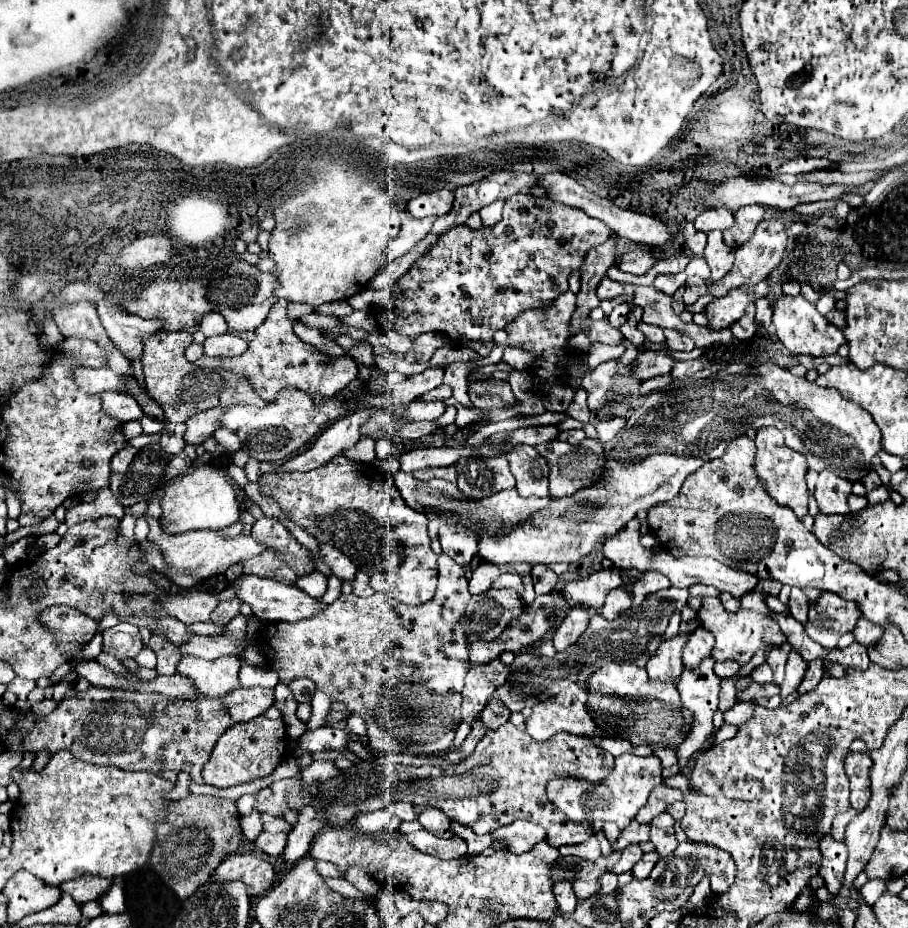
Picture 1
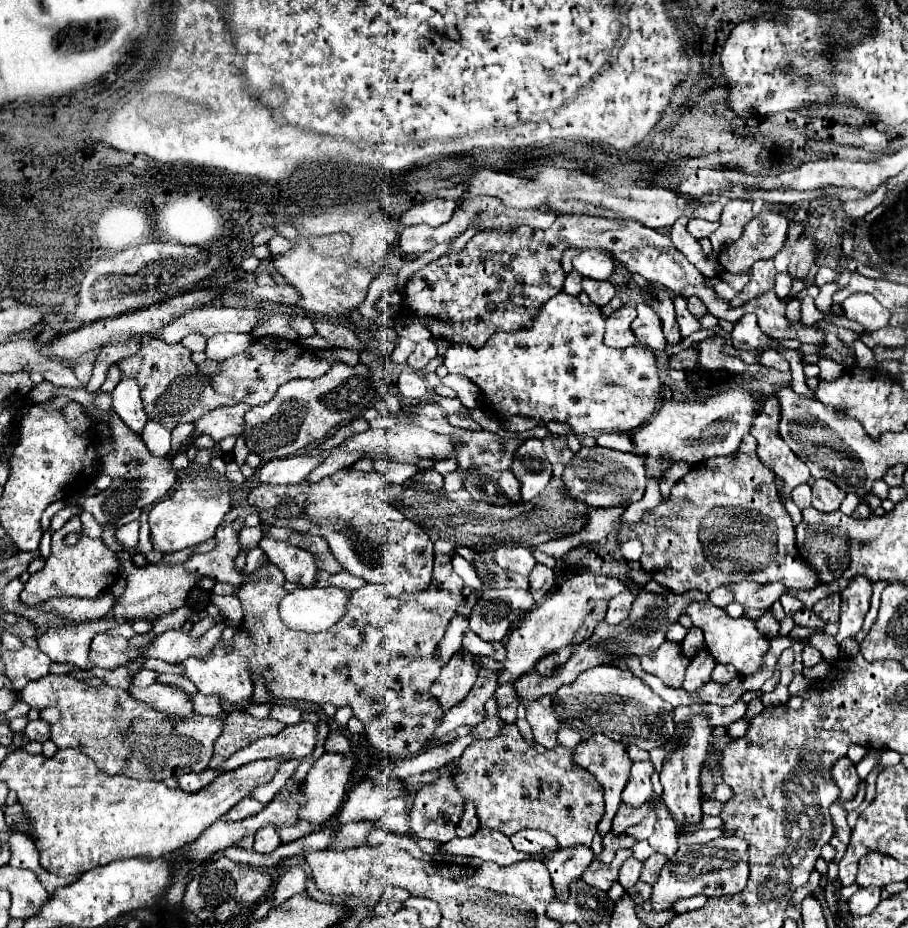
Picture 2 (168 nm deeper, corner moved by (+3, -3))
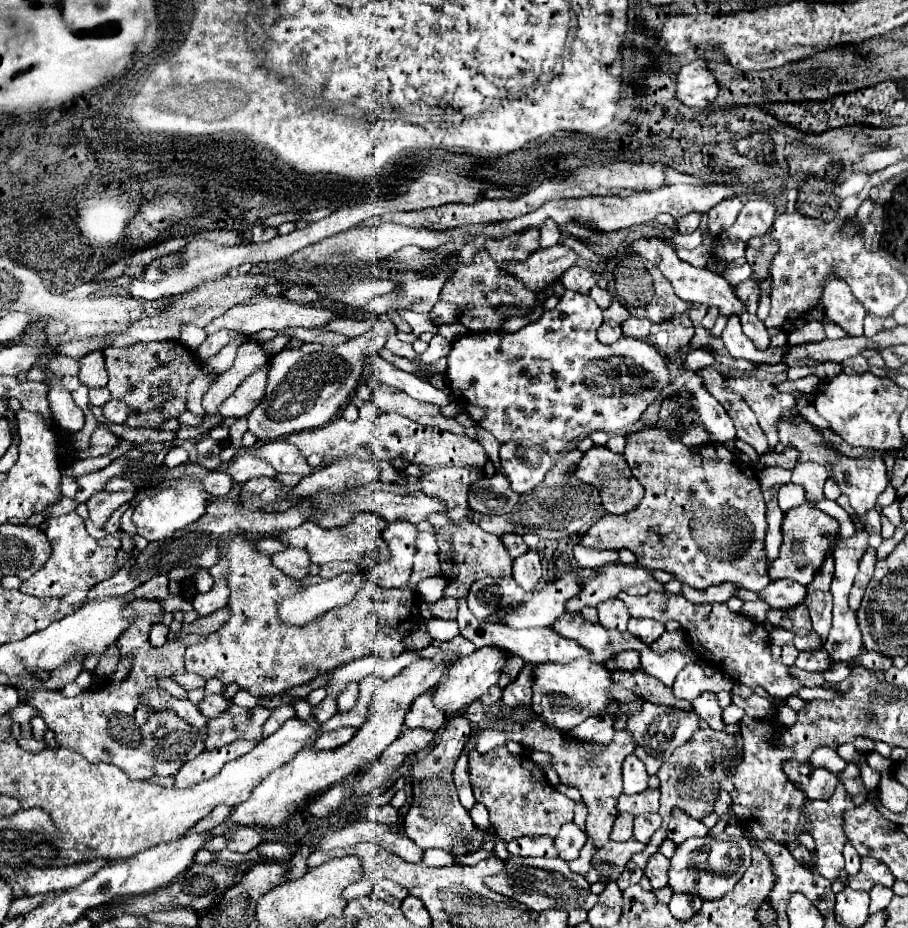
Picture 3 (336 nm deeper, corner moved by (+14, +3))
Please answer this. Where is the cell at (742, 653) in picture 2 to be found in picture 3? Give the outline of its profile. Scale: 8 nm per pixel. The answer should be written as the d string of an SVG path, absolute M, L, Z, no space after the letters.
M648 592L644 596L630 596L620 594L624 600L630 616L634 618L652 618L658 622L676 620L690 636L694 652L706 660L708 664L716 666L716 670L728 674L740 684L746 684L750 688L762 686L768 690L770 696L788 698L790 694L798 694L802 684L790 676L788 666L784 666L780 660L770 658L770 644L768 644L768 632L764 624L754 622L746 618L744 614L732 612L726 604L692 604L682 594L668 594L668 592Z

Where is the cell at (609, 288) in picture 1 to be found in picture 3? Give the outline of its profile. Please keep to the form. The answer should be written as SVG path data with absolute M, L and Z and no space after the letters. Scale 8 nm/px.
M572 266L572 268L568 268L568 272L564 272L560 282L568 290L576 290L576 292L588 294L590 288L596 284L596 278L594 278L594 274L590 270L580 268L580 266Z

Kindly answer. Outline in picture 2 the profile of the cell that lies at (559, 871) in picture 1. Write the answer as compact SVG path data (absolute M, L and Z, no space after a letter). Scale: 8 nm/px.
M625 848L625 850L619 850L619 852L615 854L615 860L613 860L609 866L599 864L597 860L593 860L591 866L583 872L581 880L585 880L589 886L595 886L595 888L607 892L607 890L613 886L613 882L617 882L619 868L621 868L623 862L625 862L627 858L631 858L631 856L633 856L633 850L631 850L631 848Z

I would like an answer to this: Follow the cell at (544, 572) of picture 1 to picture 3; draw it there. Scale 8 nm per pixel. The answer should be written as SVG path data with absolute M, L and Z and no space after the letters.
M530 550L524 556L516 558L514 566L512 566L512 574L514 574L514 580L518 582L518 586L522 586L524 590L532 590L542 576L542 564L538 558L538 552Z

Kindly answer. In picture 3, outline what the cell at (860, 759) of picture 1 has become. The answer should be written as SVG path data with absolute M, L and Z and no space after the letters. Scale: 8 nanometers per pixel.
M784 764L784 770L788 772L788 778L796 780L800 788L804 788L804 794L812 800L828 800L838 784L838 774L830 772L828 768L806 764Z

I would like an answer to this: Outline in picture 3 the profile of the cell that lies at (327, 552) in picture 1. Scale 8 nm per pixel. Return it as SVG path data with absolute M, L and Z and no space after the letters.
M360 512L360 516L356 516L356 520L352 520L352 524L348 524L348 528L332 528L332 530L324 530L320 526L316 526L316 532L300 532L300 534L272 534L274 538L282 540L288 546L296 546L296 548L304 548L310 554L310 560L318 566L334 562L334 560L350 560L360 564L360 568L368 568L368 564L380 564L380 560L388 558L388 550L384 548L384 540L380 540L380 532L384 530L384 520L378 514L372 512Z

